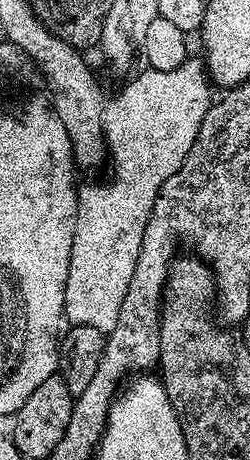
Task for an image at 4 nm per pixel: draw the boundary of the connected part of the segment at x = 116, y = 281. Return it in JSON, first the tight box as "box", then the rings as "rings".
{"box":[64,57,211,332],"rings":[[[190,57],[185,60],[179,69],[170,71],[154,71],[144,69],[117,96],[110,98],[105,104],[103,113],[103,129],[105,130],[105,146],[107,148],[107,159],[113,163],[113,176],[109,183],[84,183],[77,189],[77,216],[75,217],[75,237],[71,245],[71,265],[67,269],[67,285],[65,286],[65,314],[64,318],[74,327],[79,325],[91,325],[91,329],[99,329],[108,332],[115,329],[119,321],[119,308],[123,305],[123,297],[127,297],[127,285],[131,285],[131,276],[135,274],[135,261],[139,261],[139,249],[143,245],[143,229],[147,229],[147,221],[151,217],[151,209],[155,205],[155,197],[159,197],[159,189],[163,189],[163,181],[175,173],[183,165],[187,153],[191,153],[191,145],[195,145],[195,137],[199,137],[199,125],[203,125],[205,115],[209,112],[211,98],[211,80],[208,71],[205,70],[204,62],[200,58]]]}

